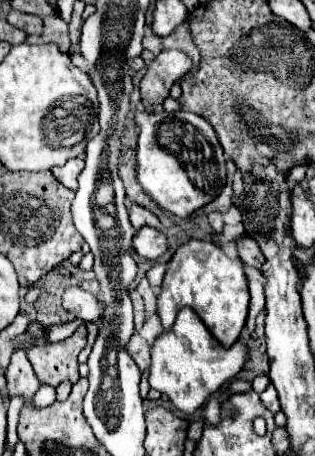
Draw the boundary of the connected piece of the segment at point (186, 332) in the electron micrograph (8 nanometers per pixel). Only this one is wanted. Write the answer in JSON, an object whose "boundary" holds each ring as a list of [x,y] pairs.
{"boundary":[[[181,308],[171,330],[163,332],[151,344],[151,368],[149,384],[151,388],[167,394],[173,406],[185,414],[199,410],[207,398],[219,390],[227,380],[235,378],[247,360],[247,350],[241,342],[225,348],[217,338],[205,328],[201,318],[191,308]]]}

